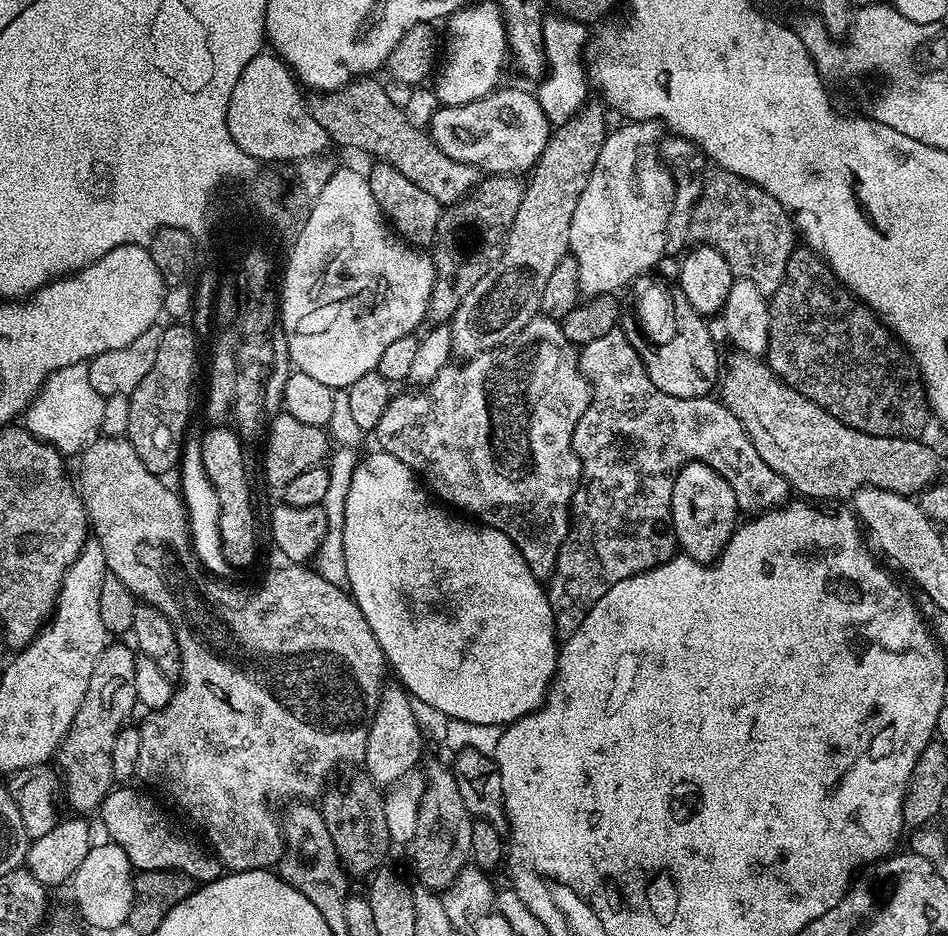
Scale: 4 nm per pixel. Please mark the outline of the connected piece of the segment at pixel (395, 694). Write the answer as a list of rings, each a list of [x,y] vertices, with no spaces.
[[[389,683],[380,691],[378,710],[368,731],[368,745],[362,761],[366,774],[377,786],[390,786],[398,782],[407,772],[413,771],[420,760],[424,740],[420,737],[420,720],[412,709],[414,700],[399,683]]]

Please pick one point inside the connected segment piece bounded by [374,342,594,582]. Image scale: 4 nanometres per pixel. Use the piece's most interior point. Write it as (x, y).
(493, 434)

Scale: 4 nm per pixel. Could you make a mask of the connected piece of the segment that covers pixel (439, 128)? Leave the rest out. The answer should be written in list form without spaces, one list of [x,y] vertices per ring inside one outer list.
[[[498,88],[466,105],[441,107],[430,130],[454,161],[470,164],[493,175],[529,173],[541,157],[552,133],[552,122],[531,91]]]

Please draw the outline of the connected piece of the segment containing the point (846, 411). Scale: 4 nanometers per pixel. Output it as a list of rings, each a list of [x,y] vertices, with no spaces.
[[[797,247],[788,259],[782,286],[770,297],[768,317],[770,318],[770,330],[768,332],[766,363],[779,380],[783,380],[791,388],[798,390],[798,394],[802,394],[810,402],[822,406],[822,410],[834,414],[834,418],[838,418],[843,424],[859,432],[865,432],[871,436],[902,438],[903,440],[911,440],[921,435],[920,431],[927,426],[928,420],[930,421],[930,409],[928,407],[928,391],[924,389],[924,379],[920,377],[920,369],[916,367],[916,361],[913,360],[908,349],[900,343],[900,339],[884,323],[883,319],[877,316],[864,301],[859,300],[849,288],[845,288],[840,279],[832,272],[831,266],[825,260],[821,260],[811,248]]]

